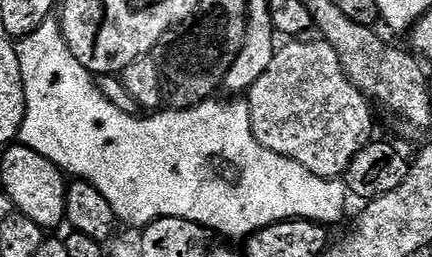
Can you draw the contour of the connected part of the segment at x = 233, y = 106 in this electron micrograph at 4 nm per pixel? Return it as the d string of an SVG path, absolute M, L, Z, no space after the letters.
M55 16L48 17L46 23L42 23L42 27L38 27L38 31L33 33L31 37L19 38L16 45L16 54L18 55L18 63L22 67L24 94L26 95L26 111L20 128L19 144L38 151L38 155L50 159L50 163L54 163L62 171L67 171L69 174L72 172L71 176L73 178L88 181L102 194L106 199L106 203L110 203L110 207L114 207L117 218L123 224L125 221L128 225L143 227L160 217L177 217L178 219L190 219L194 223L203 225L205 229L213 234L221 233L224 236L221 238L224 239L232 239L228 237L241 237L241 239L244 239L253 233L257 233L258 230L270 227L279 221L294 221L297 219L301 221L319 221L321 225L328 227L331 226L331 221L343 219L344 208L347 207L348 201L350 202L348 187L343 180L314 175L310 171L306 171L306 167L302 167L297 161L291 161L266 147L262 147L258 143L258 139L254 139L247 100L228 99L232 101L220 101L221 99L213 99L203 101L201 105L195 105L193 109L169 108L168 113L156 111L151 115L140 115L144 117L136 117L137 115L132 113L118 111L118 107L114 107L114 103L110 103L106 99L106 95L102 95L97 78L89 73L86 67L82 67L82 63L78 63L78 59L74 59L74 55L68 49L64 34L60 32L59 20Z

